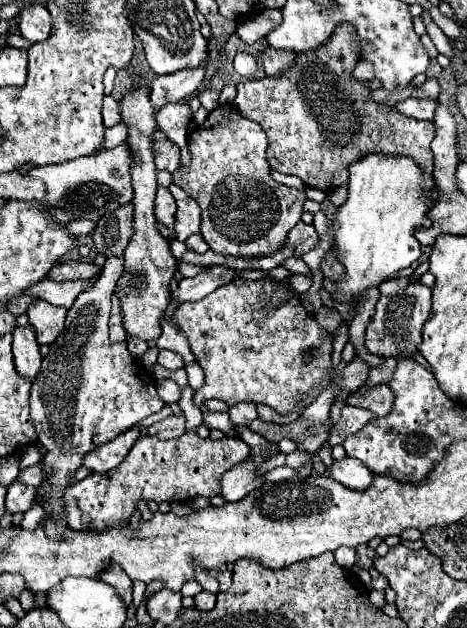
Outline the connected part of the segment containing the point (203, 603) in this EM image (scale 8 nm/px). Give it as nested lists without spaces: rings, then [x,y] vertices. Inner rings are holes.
[[[202,590],[200,594],[194,596],[194,600],[196,600],[196,608],[198,610],[212,610],[214,604],[216,604],[216,594]]]

